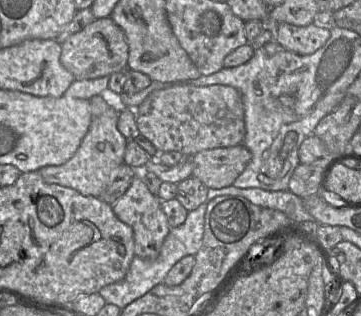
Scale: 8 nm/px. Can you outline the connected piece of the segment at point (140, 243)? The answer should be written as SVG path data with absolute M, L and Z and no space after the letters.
M138 171L127 191L111 205L115 215L133 229L135 256L144 260L156 259L171 228L161 208L160 199L144 183L142 171Z

